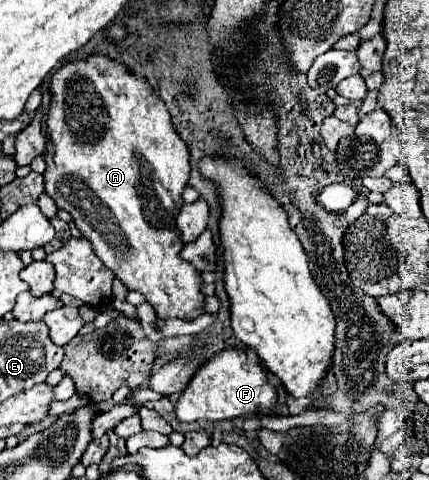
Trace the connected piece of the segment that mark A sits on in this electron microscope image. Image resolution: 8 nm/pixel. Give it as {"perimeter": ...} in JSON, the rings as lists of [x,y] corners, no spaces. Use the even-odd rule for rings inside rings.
{"perimeter":[[[90,56],[64,64],[50,82],[52,104],[46,120],[46,194],[60,210],[72,214],[82,236],[92,244],[96,256],[114,272],[128,290],[146,296],[156,318],[196,320],[204,314],[204,292],[200,272],[180,256],[182,238],[176,216],[184,206],[182,192],[190,180],[190,154],[178,138],[164,102],[154,96],[146,80],[132,76],[120,62],[106,56]]]}

